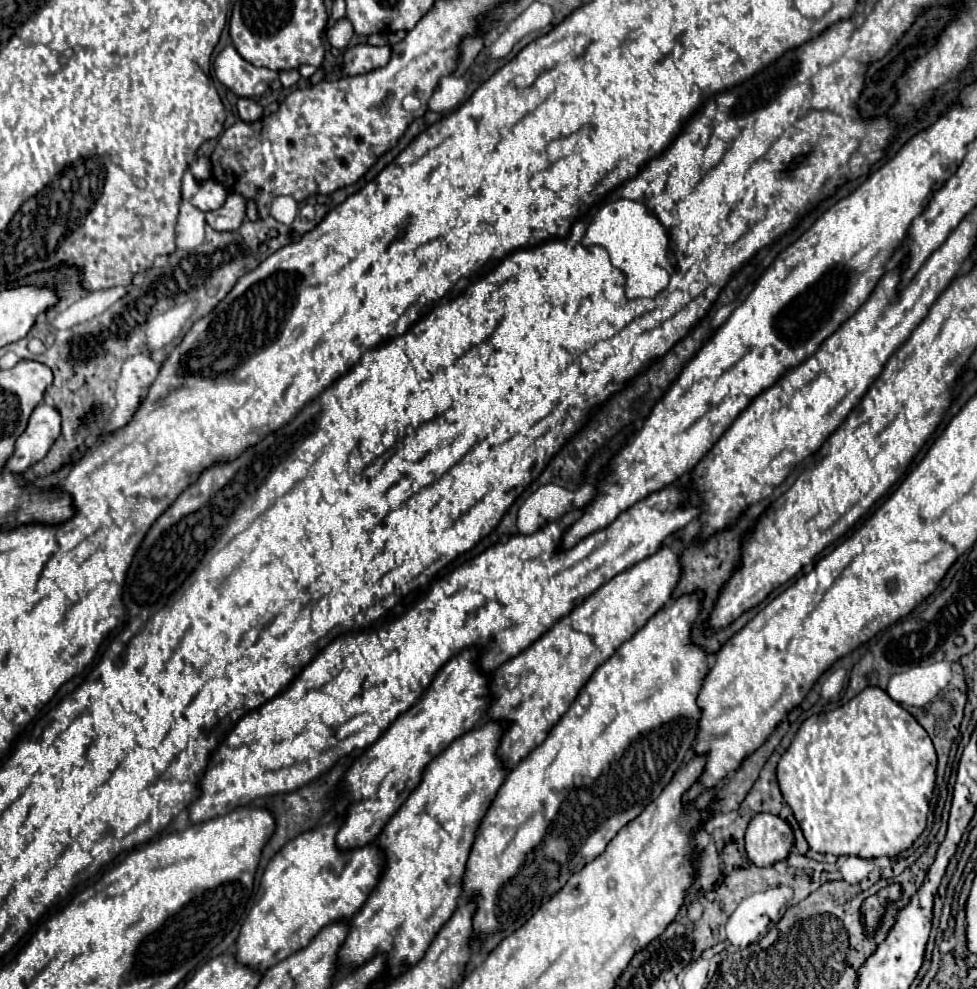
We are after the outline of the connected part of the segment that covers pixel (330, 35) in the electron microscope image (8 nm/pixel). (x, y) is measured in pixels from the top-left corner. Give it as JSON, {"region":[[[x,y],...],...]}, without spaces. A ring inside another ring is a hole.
{"region":[[[346,17],[340,19],[340,21],[336,21],[332,27],[326,29],[326,39],[328,39],[328,43],[330,43],[332,47],[340,49],[340,51],[346,49],[348,41],[352,39],[352,35],[354,35],[354,29],[352,29],[350,21],[346,21]]]}

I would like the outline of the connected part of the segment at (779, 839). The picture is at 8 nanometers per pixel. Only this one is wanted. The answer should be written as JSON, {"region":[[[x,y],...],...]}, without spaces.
{"region":[[[758,813],[746,829],[746,853],[758,867],[784,861],[794,845],[790,825],[772,813]]]}

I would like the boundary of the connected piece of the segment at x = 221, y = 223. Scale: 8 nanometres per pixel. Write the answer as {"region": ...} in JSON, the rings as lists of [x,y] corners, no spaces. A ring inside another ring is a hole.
{"region":[[[230,193],[226,203],[216,209],[216,211],[208,211],[206,215],[206,223],[216,229],[216,231],[236,231],[246,215],[246,199],[238,197],[236,193]]]}

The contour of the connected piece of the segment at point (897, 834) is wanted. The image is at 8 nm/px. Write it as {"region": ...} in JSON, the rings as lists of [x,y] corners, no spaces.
{"region":[[[866,687],[862,693],[858,693],[854,699],[850,699],[842,707],[820,713],[820,715],[812,715],[802,723],[802,727],[798,729],[790,747],[778,761],[778,783],[780,783],[780,791],[784,795],[784,801],[790,805],[812,851],[830,853],[830,855],[856,855],[856,857],[864,857],[864,859],[896,857],[898,853],[906,851],[920,837],[920,833],[926,827],[928,803],[930,803],[930,797],[932,797],[935,787],[936,767],[937,754],[934,745],[932,745],[928,733],[922,729],[922,725],[918,725],[918,721],[902,705],[898,705],[894,699],[890,699],[890,695],[886,691],[882,691],[880,687]]]}

